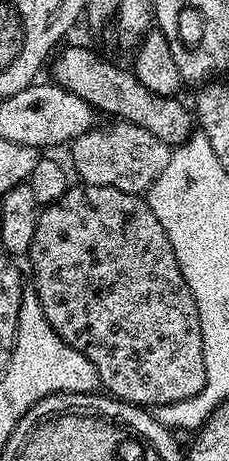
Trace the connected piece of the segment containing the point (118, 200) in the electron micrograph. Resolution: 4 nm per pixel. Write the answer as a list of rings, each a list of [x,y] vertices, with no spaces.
[[[83,183],[73,184],[54,203],[43,206],[40,209],[40,218],[34,227],[34,239],[30,243],[26,254],[26,261],[32,264],[31,288],[36,290],[38,303],[42,307],[42,315],[54,327],[54,331],[74,351],[86,355],[90,363],[94,363],[94,371],[98,371],[100,385],[103,386],[111,396],[128,402],[129,405],[141,407],[155,407],[158,405],[173,405],[182,399],[196,397],[198,391],[206,383],[206,363],[202,355],[202,327],[198,319],[198,307],[182,271],[178,267],[178,259],[172,250],[170,239],[166,239],[166,231],[162,231],[162,223],[150,211],[147,200],[143,196],[126,191],[118,191],[114,187],[98,187],[97,185],[85,185]]]

